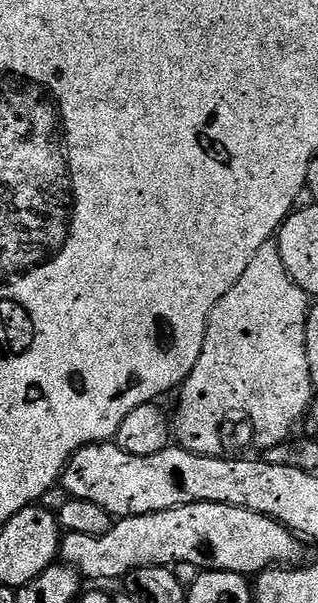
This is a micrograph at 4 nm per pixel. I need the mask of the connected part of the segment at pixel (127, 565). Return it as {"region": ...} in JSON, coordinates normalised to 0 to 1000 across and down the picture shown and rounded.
{"region":[[[604,834],[601,837],[563,837],[550,844],[525,844],[500,851],[462,851],[459,854],[415,854],[396,861],[371,859],[349,879],[314,887],[308,894],[299,891],[274,891],[274,884],[214,882],[192,896],[192,910],[186,915],[189,925],[201,929],[214,939],[226,940],[258,962],[280,964],[280,960],[381,960],[390,962],[409,947],[428,940],[531,940],[535,937],[557,937],[544,934],[597,934],[616,944],[642,944],[651,947],[736,947],[774,957],[805,957],[824,947],[843,947],[868,942],[874,937],[921,937],[937,932],[934,927],[947,920],[950,896],[937,892],[925,882],[909,876],[893,874],[877,864],[865,864],[836,854],[802,851],[789,844],[752,844],[739,837],[714,837],[711,834]]]}

